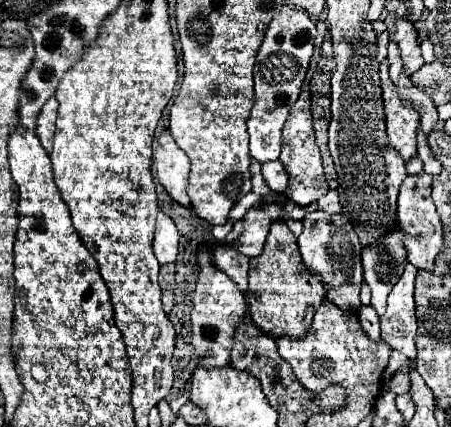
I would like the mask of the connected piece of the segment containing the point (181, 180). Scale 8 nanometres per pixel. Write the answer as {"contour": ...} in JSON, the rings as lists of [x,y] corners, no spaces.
{"contour":[[[163,131],[157,139],[153,151],[153,165],[157,171],[159,183],[167,189],[167,193],[181,205],[189,207],[187,195],[187,175],[189,175],[189,159],[179,149],[169,131]]]}

